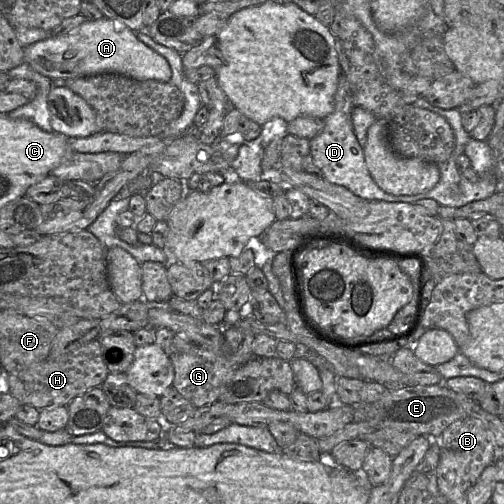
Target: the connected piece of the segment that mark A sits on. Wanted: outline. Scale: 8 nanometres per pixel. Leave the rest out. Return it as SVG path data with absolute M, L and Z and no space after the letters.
M106 17L87 20L67 35L49 36L46 40L24 47L24 62L35 72L52 80L116 73L138 81L166 83L172 76L171 67L163 56L138 40L135 32L123 23Z

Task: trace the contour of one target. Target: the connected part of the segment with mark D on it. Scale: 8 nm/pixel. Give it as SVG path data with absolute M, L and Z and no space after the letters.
M341 72L334 96L334 111L323 119L325 126L322 132L310 139L314 164L321 170L324 179L346 187L363 199L415 203L414 196L421 196L421 193L416 195L392 195L382 190L371 177L366 166L363 148L359 144L353 129L352 110L354 107L349 82Z

